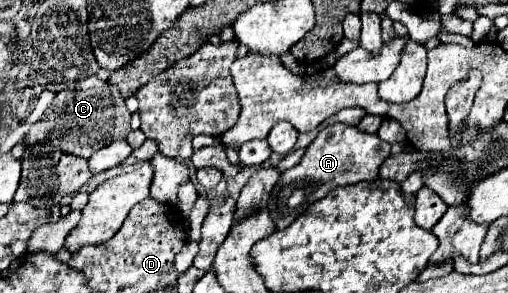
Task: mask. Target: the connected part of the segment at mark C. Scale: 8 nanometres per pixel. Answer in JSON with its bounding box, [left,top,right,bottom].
[25,76,131,158]

